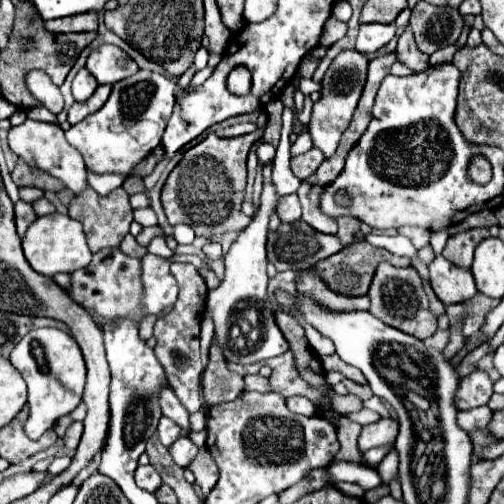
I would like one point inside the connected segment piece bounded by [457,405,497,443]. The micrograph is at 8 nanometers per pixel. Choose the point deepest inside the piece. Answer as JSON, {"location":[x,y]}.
{"location":[478,419]}

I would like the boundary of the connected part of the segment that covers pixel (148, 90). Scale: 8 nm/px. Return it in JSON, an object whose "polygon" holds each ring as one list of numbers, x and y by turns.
{"polygon":[[141,69,135,75,113,85,107,103,73,125,65,137,83,155,85,165,93,173,129,173,161,143,163,131,175,105,177,85,161,73]]}

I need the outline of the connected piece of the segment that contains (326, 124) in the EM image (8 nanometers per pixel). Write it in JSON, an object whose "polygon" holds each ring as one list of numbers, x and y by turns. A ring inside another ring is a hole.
{"polygon":[[343,51,335,57,335,61,331,63,329,71,325,73,323,79,323,89,321,89,321,99,313,105,313,113,311,113,311,123,309,123,309,133,313,137,315,147,319,147,325,155,325,159,329,159,337,145,339,139,343,135,343,131,347,129,353,111,357,107,357,101,361,97,363,85,365,85,365,77,367,77,367,57,359,51]]}

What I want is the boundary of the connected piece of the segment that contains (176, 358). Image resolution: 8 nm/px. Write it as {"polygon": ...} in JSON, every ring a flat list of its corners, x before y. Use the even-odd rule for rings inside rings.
{"polygon":[[171,263,171,275,179,285,179,299,173,311,165,317,159,317,155,323,155,355,165,367,167,379,175,395,187,407,189,413,201,411,201,395,199,395,199,379,201,379,201,359,199,359,199,323,205,311,207,285,197,273,197,269,189,263]]}

